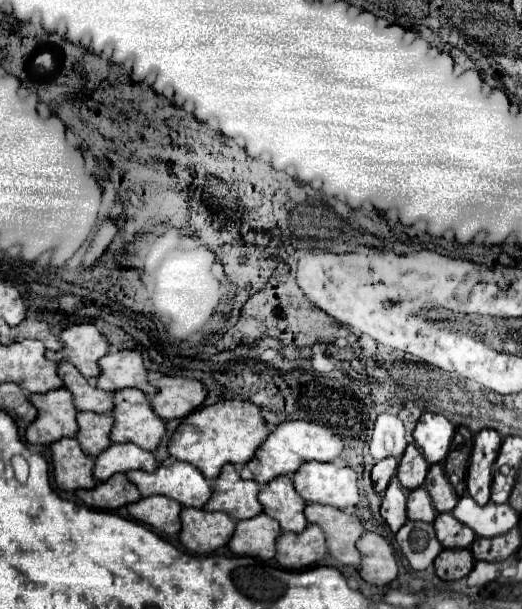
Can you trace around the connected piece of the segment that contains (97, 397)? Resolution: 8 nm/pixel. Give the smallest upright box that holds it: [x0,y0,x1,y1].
[57,362,113,414]

